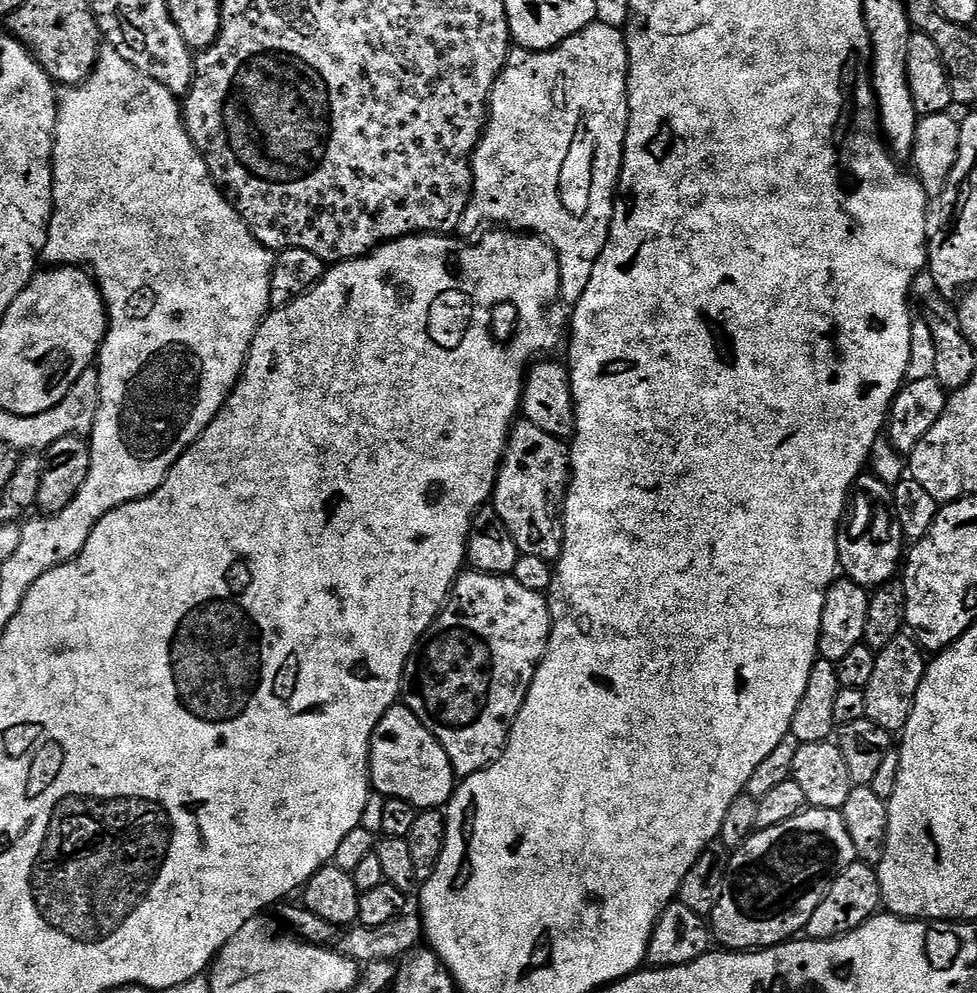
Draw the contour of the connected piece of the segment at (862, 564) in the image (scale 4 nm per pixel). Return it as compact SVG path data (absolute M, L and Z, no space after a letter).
M872 478L868 484L868 500L864 504L866 514L864 516L864 529L856 532L850 530L848 525L841 525L836 535L838 542L838 558L840 559L839 571L855 584L861 584L863 588L875 590L882 584L887 584L901 571L902 557L906 552L906 541L902 534L902 526L896 521L893 509L890 507L889 497L886 495L885 485L880 480Z

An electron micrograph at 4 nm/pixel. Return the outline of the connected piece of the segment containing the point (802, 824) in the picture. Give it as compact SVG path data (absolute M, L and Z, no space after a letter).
M807 807L790 822L761 828L727 857L722 894L710 913L717 945L733 952L787 944L807 929L810 914L826 898L838 870L857 863L843 811Z

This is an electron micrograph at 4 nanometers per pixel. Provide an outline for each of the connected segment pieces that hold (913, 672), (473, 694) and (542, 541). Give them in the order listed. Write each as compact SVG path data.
M901 634L894 638L894 642L886 642L886 646L877 651L874 675L864 688L867 719L890 733L903 733L910 710L914 710L914 698L918 686L922 686L925 667L926 653L911 635Z
M464 570L456 577L456 582L452 586L452 592L448 595L443 610L437 614L436 620L428 627L428 633L420 638L419 644L404 668L402 702L418 718L418 722L422 722L422 726L426 726L426 730L430 730L430 734L434 734L434 738L440 740L441 746L446 750L452 763L453 773L457 777L463 778L483 768L489 768L504 753L504 748L508 744L508 729L514 726L518 718L518 710L522 710L524 699L530 690L530 682L534 678L540 659L544 657L544 652L548 649L548 639L551 633L552 615L548 609L545 593L526 590L526 586L522 586L522 582L518 582L510 574Z
M529 420L513 423L490 504L498 518L502 518L506 530L510 530L521 554L549 562L560 559L564 545L562 509L568 496L569 479L569 445L556 436L546 434L546 430L538 430L538 426Z

